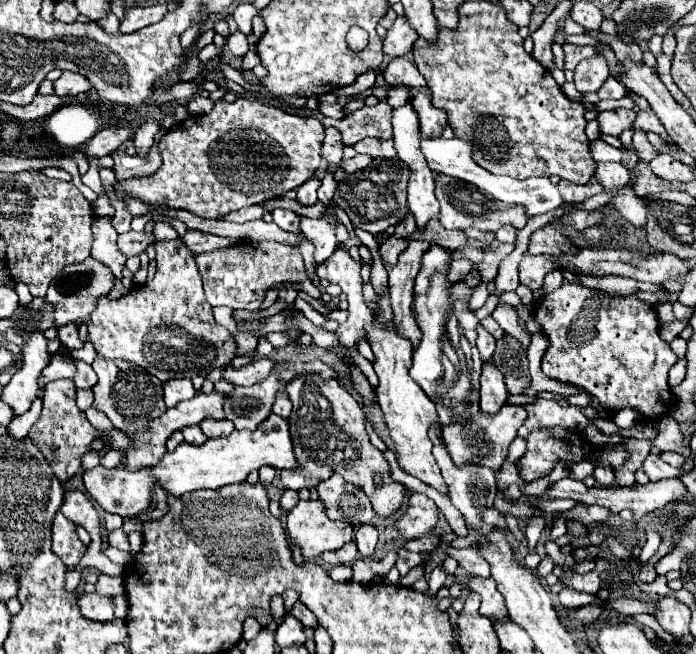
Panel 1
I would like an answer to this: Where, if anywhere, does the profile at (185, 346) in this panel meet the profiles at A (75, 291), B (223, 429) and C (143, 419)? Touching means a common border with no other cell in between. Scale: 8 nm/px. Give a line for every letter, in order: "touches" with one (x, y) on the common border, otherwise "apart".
A: touches (96, 303)
B: apart
C: touches (132, 364)

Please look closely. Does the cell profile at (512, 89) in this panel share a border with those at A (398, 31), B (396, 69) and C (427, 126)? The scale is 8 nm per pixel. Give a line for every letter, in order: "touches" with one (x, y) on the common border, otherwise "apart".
A: touches (412, 46)
B: touches (418, 70)
C: touches (439, 108)

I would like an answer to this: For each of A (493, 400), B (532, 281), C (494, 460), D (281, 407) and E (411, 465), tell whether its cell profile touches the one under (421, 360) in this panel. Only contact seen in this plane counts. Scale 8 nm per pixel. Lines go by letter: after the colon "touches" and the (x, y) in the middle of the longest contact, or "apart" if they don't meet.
A: touches (479, 385)
B: apart
C: touches (460, 421)
D: apart
E: touches (423, 390)

